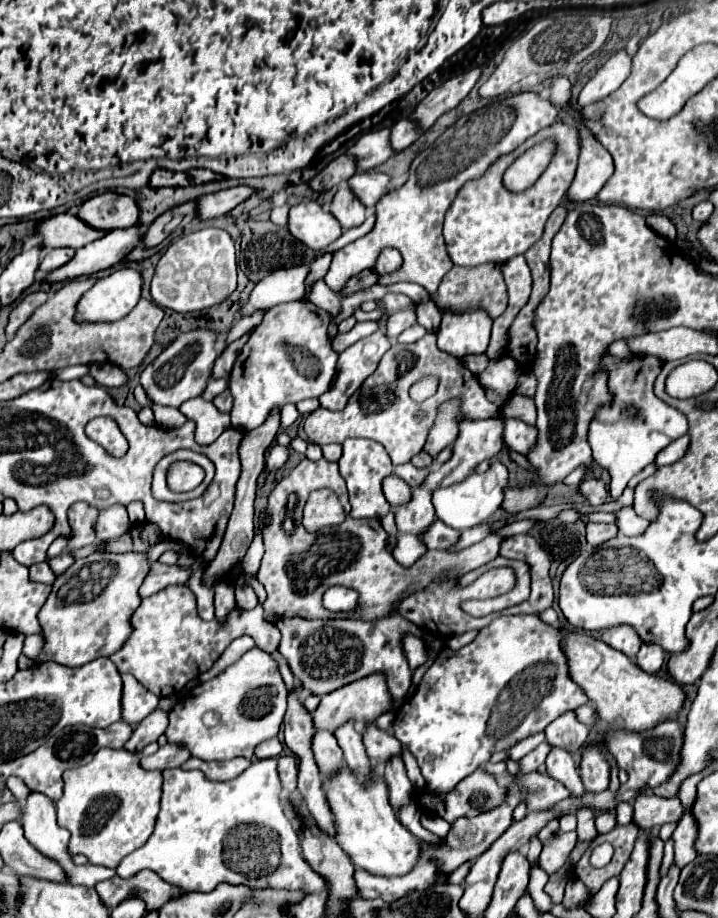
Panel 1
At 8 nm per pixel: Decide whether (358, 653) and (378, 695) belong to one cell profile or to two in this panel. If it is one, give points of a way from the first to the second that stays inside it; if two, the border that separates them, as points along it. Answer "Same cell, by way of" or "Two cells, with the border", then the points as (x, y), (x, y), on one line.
Two cells, with the border (334, 693), (345, 685), (363, 680), (365, 677), (375, 673), (382, 673), (387, 682), (389, 695), (394, 703), (392, 708), (390, 708), (390, 712)

